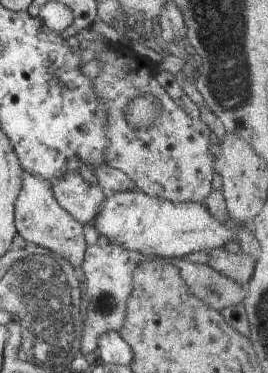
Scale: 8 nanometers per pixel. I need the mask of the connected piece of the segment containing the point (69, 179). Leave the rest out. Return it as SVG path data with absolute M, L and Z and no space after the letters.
M68 172L52 181L51 188L60 207L83 226L96 217L106 197L100 185L89 183L76 172Z

